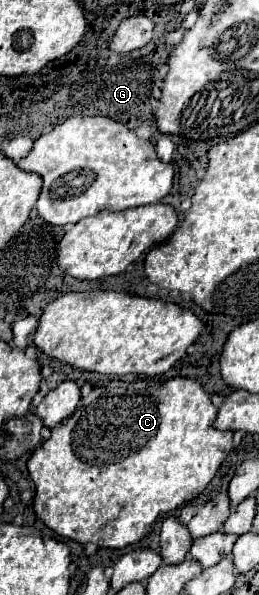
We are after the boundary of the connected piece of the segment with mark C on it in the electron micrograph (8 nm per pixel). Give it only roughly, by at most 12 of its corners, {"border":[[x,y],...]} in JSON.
{"border":[[196,379],[110,381],[28,461],[36,515],[122,549],[234,433]]}

